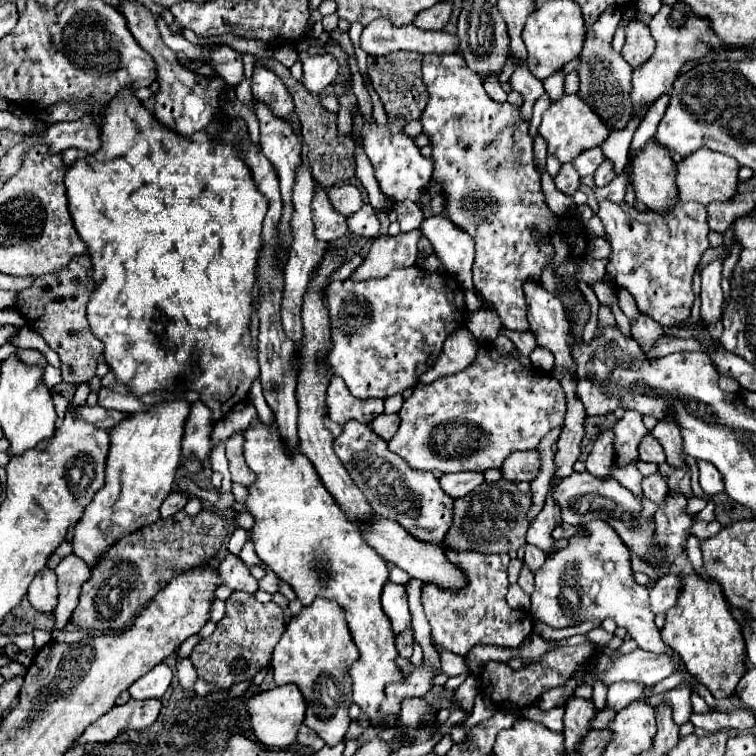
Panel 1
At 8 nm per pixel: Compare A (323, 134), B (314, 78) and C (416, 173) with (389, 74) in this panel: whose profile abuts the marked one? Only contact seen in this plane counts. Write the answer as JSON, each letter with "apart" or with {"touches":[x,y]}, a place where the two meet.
{"A":"apart","B":"apart","C":{"touches":[398,117]}}

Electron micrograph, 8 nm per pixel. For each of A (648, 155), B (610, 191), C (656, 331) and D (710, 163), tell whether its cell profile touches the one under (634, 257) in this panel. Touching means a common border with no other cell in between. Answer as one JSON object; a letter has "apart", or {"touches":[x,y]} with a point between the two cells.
{"A":{"touches":[663,214]},"B":{"touches":[611,200]},"C":{"touches":[653,319]},"D":{"touches":[694,201]}}

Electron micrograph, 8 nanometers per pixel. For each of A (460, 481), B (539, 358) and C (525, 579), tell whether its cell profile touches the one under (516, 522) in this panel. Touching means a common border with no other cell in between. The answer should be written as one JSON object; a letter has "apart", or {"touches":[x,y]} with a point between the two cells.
{"A":{"touches":[470,491]},"B":"apart","C":"apart"}

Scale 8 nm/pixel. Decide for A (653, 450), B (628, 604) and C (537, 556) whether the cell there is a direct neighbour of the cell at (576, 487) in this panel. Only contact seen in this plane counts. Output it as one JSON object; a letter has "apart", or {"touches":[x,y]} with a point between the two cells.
{"A":"apart","B":{"touches":[611,527]},"C":"apart"}

